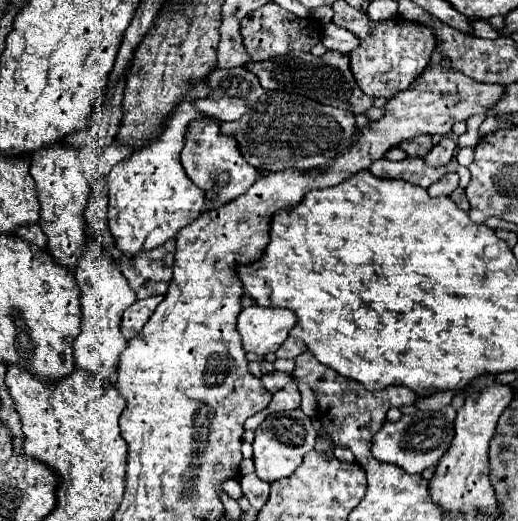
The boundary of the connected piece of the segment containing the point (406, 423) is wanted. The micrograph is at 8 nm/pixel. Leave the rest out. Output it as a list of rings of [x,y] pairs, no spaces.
[[[450,405],[436,411],[402,409],[402,417],[398,421],[384,421],[380,431],[374,433],[372,455],[378,461],[402,467],[406,473],[422,473],[426,467],[434,467],[438,457],[446,453],[454,435],[454,417],[456,409]]]

